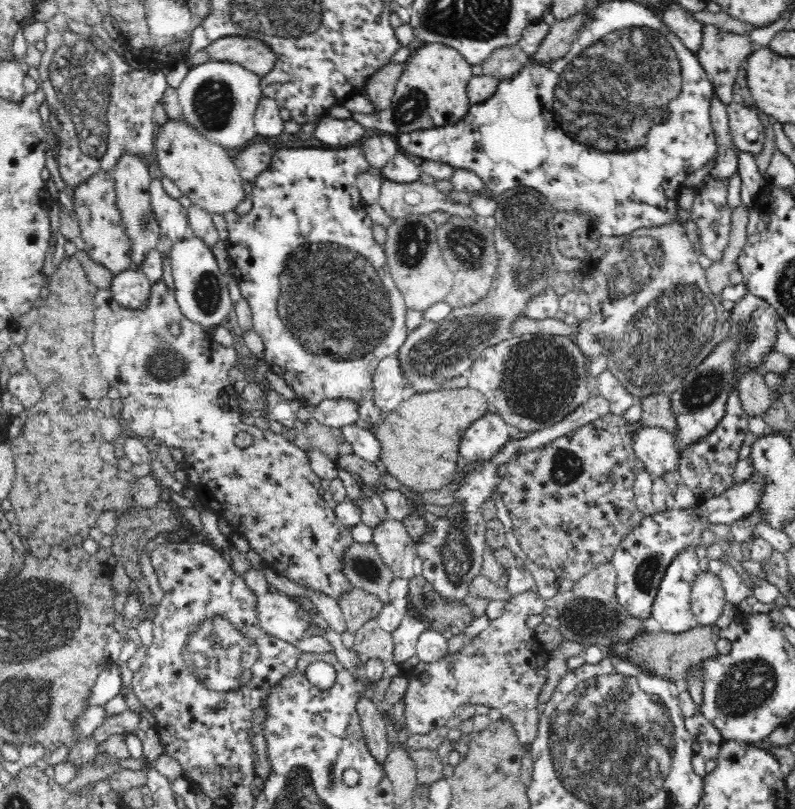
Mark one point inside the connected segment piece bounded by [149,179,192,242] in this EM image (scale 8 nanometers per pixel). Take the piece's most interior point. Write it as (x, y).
(172, 217)

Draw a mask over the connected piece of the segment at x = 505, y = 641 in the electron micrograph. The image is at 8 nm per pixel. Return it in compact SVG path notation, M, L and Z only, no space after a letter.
M534 590L522 592L513 596L502 604L501 616L491 620L486 630L480 632L468 645L464 645L457 653L447 653L439 661L420 661L412 670L412 679L405 694L404 724L411 735L424 736L434 729L445 726L447 720L456 714L460 704L484 704L489 708L498 708L502 717L507 717L513 727L521 745L531 744L536 739L538 726L538 692L546 682L546 664L550 660L550 651L542 648L537 641L534 630L526 626L527 619L538 613L543 614L546 599Z

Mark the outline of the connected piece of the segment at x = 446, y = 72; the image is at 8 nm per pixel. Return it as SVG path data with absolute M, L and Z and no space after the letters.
M427 44L409 57L407 67L399 76L390 108L366 115L350 110L351 118L367 128L376 128L396 136L422 129L445 127L464 119L471 107L467 84L472 76L471 65L456 49L444 44Z

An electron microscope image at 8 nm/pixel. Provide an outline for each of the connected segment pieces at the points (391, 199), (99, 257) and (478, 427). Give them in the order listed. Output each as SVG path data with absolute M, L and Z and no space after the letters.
M384 179L381 181L378 204L392 220L412 214L429 214L442 210L454 216L480 220L480 217L469 204L455 202L448 195L436 189L434 184L420 181L412 183L395 183Z
M98 173L75 188L74 200L70 206L71 214L80 224L81 236L85 240L84 250L94 262L110 269L114 276L133 268L130 259L130 239L122 229L120 211L116 209L115 201L113 177L110 173Z
M486 413L462 435L459 458L467 463L482 463L492 458L510 438L508 423L503 417Z

